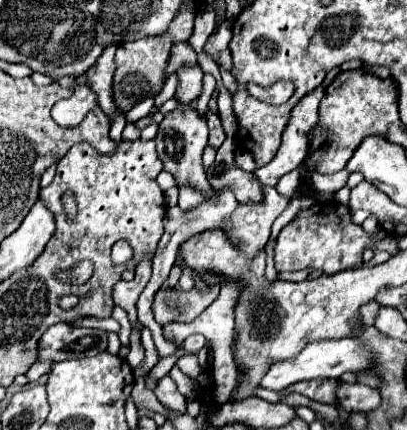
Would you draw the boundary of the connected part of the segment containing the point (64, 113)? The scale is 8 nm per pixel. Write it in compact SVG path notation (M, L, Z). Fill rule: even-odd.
M76 87L70 98L58 101L51 110L51 116L62 127L78 125L86 113L96 105L96 95L90 87Z

